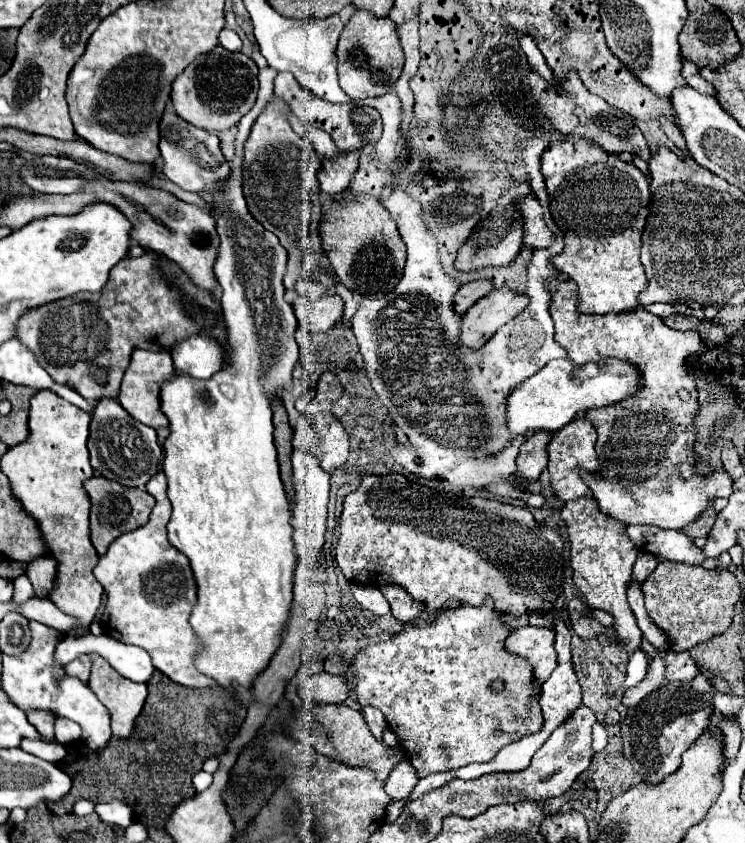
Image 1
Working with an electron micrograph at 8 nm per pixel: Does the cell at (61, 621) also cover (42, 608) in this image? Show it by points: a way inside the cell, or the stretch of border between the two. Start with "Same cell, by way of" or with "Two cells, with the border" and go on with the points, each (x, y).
Same cell, by way of (51, 615)

